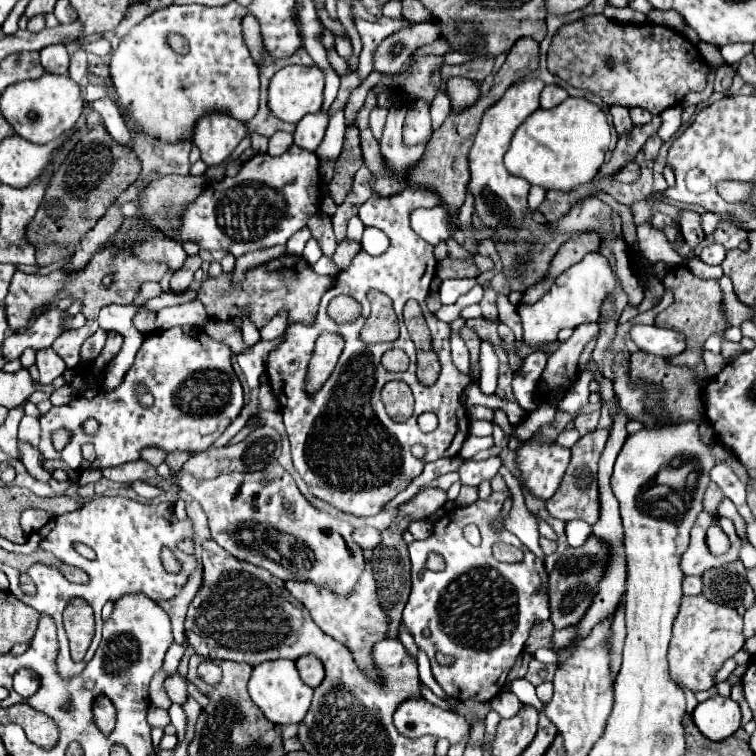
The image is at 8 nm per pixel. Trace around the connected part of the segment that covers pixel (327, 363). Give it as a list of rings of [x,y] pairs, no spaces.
[[[325,332],[323,336],[319,336],[307,368],[307,392],[317,392],[327,382],[331,370],[339,360],[341,350],[343,350],[341,334]]]

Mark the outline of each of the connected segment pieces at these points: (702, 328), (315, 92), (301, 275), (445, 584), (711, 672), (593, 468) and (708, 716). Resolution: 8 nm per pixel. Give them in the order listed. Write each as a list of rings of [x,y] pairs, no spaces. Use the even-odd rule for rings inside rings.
[[[675,266],[669,270],[669,274],[665,276],[663,282],[665,288],[671,288],[675,292],[675,302],[673,306],[669,306],[665,312],[661,312],[655,320],[657,326],[663,328],[671,328],[677,330],[681,334],[687,336],[687,348],[693,346],[703,346],[705,340],[711,334],[721,334],[725,332],[731,324],[725,318],[725,310],[723,310],[723,292],[717,280],[703,280],[697,278],[687,266]]]
[[[285,66],[281,68],[269,84],[269,108],[283,122],[297,124],[305,114],[319,112],[323,106],[325,74],[317,66]]]
[[[285,254],[281,258],[269,260],[257,268],[247,270],[247,274],[241,282],[233,282],[233,272],[223,272],[217,278],[209,276],[201,282],[197,294],[198,299],[203,302],[209,318],[221,320],[221,322],[231,322],[237,328],[243,326],[245,314],[257,328],[263,328],[279,312],[287,312],[287,324],[295,324],[295,322],[311,324],[311,322],[315,322],[319,302],[321,302],[323,294],[331,288],[331,282],[333,282],[331,276],[315,274],[303,256]]]
[[[495,492],[491,494],[487,500],[477,500],[471,506],[465,508],[453,508],[449,510],[441,520],[435,522],[435,530],[429,538],[421,540],[421,542],[411,542],[409,544],[409,556],[411,556],[411,564],[413,564],[413,590],[409,596],[409,602],[403,610],[403,624],[407,624],[407,628],[411,630],[415,644],[419,648],[423,648],[431,660],[431,668],[433,668],[433,678],[439,682],[439,686],[457,700],[479,700],[479,702],[489,702],[493,700],[505,680],[509,670],[513,668],[517,656],[525,650],[525,642],[529,636],[529,630],[533,628],[533,624],[539,620],[549,620],[551,610],[549,610],[549,598],[547,598],[547,570],[541,558],[537,558],[527,546],[521,544],[521,540],[515,540],[513,534],[509,534],[507,530],[503,532],[493,532],[491,524],[503,508],[503,502],[511,496],[511,492]],[[467,524],[477,524],[483,536],[481,546],[471,546],[465,536],[463,536],[463,528]],[[495,542],[507,542],[513,546],[521,546],[525,560],[521,564],[503,564],[499,560],[493,558],[491,546]],[[429,552],[437,552],[443,556],[445,560],[445,570],[443,572],[429,572],[425,570],[425,560]],[[429,630],[429,636],[425,636],[423,632]],[[443,652],[443,654],[451,654],[455,656],[455,664],[453,666],[437,666],[435,662],[435,654]]]
[[[703,594],[683,596],[679,616],[673,624],[673,638],[667,654],[673,682],[689,688],[691,692],[709,690],[713,686],[715,672],[727,658],[737,654],[743,644],[743,618],[737,614],[735,608],[719,606],[707,600]]]
[[[595,430],[587,436],[583,436],[573,448],[573,460],[557,488],[557,492],[553,494],[553,498],[549,498],[545,502],[547,510],[551,516],[559,518],[559,520],[575,520],[575,518],[581,518],[581,520],[587,520],[589,524],[595,524],[597,518],[599,518],[599,490],[597,490],[597,462],[599,462],[599,456],[605,448],[605,442],[609,438],[609,430]]]
[[[715,696],[695,708],[693,722],[709,740],[725,740],[741,726],[741,710],[731,698]]]

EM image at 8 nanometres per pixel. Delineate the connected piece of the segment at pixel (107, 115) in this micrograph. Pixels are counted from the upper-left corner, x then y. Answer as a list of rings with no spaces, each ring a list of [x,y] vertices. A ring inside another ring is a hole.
[[[109,96],[91,102],[89,108],[97,110],[97,112],[101,114],[101,118],[103,118],[109,134],[111,134],[117,142],[121,142],[121,146],[125,146],[125,148],[131,148],[131,146],[133,146],[131,136],[129,136],[129,130],[125,128],[125,122],[123,122],[123,118],[121,118],[121,114],[119,114],[119,108],[115,106],[115,102],[113,102]]]

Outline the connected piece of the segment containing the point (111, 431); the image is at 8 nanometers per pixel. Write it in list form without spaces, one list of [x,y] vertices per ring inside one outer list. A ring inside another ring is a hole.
[[[181,326],[165,332],[149,334],[135,358],[135,364],[123,378],[123,384],[111,392],[99,390],[93,400],[75,398],[67,406],[53,406],[39,418],[41,442],[39,450],[45,460],[63,460],[71,470],[87,470],[93,464],[83,460],[81,446],[93,440],[97,450],[97,468],[119,466],[139,460],[139,454],[147,446],[163,448],[165,452],[207,450],[221,432],[239,416],[243,406],[243,390],[231,368],[231,350],[209,338],[201,328],[197,336],[185,334]],[[137,386],[145,386],[155,396],[155,404],[145,408],[137,400]],[[95,418],[99,430],[89,436],[83,432],[83,422]],[[59,428],[71,430],[73,438],[65,450],[57,452],[51,442],[51,434]]]

